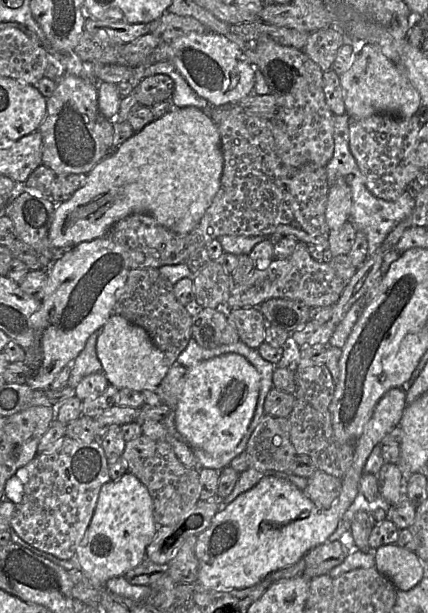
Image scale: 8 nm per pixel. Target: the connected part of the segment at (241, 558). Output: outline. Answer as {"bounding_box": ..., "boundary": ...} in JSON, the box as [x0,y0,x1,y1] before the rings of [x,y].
{"bounding_box":[195,388,406,590],"boundary":[[[392,388],[377,403],[371,419],[364,426],[361,436],[355,443],[352,465],[342,478],[341,493],[330,508],[319,509],[288,479],[268,474],[253,488],[240,494],[225,508],[219,510],[210,526],[198,535],[195,551],[199,563],[197,582],[213,590],[248,588],[259,583],[271,572],[297,563],[311,549],[328,541],[359,494],[360,479],[365,473],[365,465],[373,448],[380,444],[386,434],[399,426],[406,407],[405,394],[402,388]]]}

